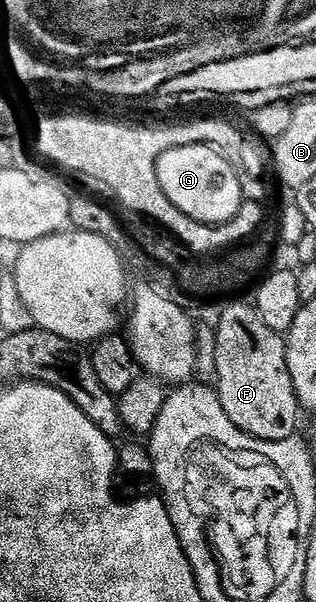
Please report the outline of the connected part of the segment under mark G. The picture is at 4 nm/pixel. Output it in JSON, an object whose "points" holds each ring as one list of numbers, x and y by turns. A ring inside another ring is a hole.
{"points":[[174,145,169,151,165,151,157,159,157,179,161,183,161,191,173,203,176,209,182,211,189,220,195,220,205,226,223,225,238,215,240,207,244,203,243,188,237,183,235,169,220,150,209,145]]}

